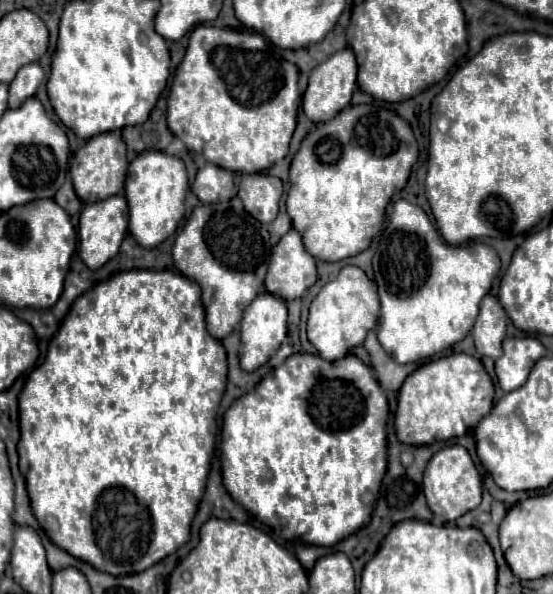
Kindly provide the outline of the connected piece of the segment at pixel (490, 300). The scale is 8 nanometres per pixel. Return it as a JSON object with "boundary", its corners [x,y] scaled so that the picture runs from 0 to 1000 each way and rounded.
{"boundary":[[[890,495],[875,498],[868,512],[868,529],[854,552],[854,569],[868,599],[904,603],[908,599],[908,572],[915,566],[919,532],[904,512],[904,505]]]}

